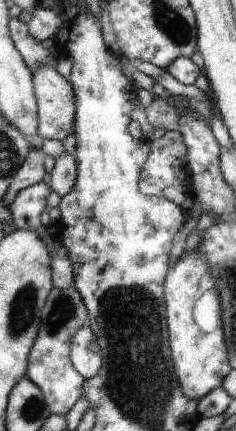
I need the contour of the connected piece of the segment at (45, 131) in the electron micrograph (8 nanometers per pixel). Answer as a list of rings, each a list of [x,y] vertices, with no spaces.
[[[52,65],[40,67],[35,77],[39,100],[40,135],[47,140],[62,141],[75,130],[75,91]]]

